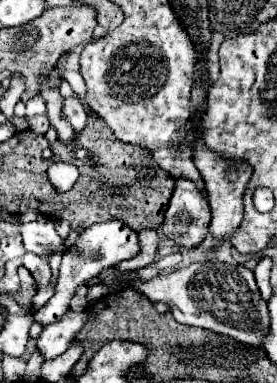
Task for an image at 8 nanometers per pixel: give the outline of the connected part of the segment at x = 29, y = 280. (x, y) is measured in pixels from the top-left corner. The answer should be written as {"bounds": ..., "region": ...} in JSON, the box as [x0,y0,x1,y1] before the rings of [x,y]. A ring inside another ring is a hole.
{"bounds":[16,268,36,308],"region":[[[20,268],[20,292],[16,294],[16,298],[20,300],[20,304],[30,308],[30,300],[34,294],[36,294],[36,282],[32,274],[26,268]]]}

